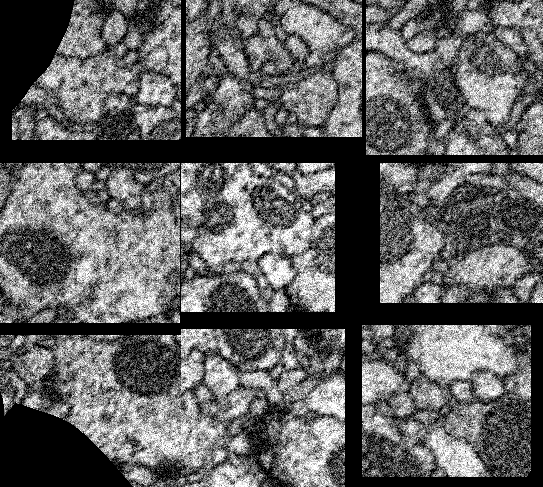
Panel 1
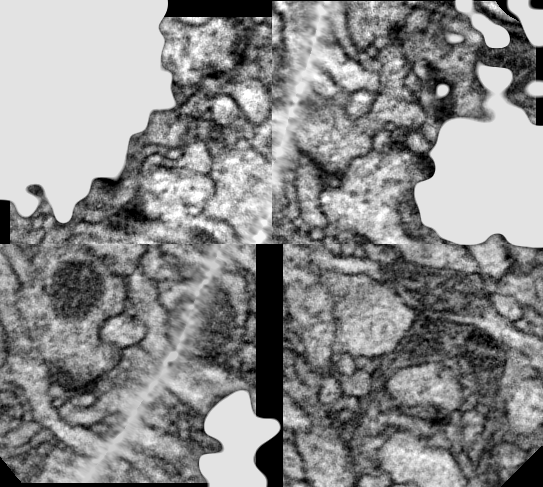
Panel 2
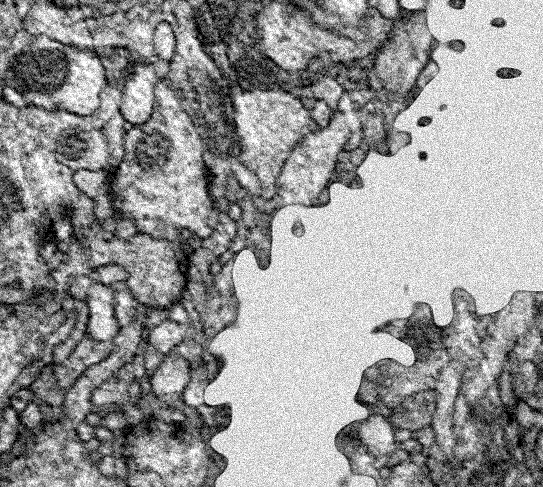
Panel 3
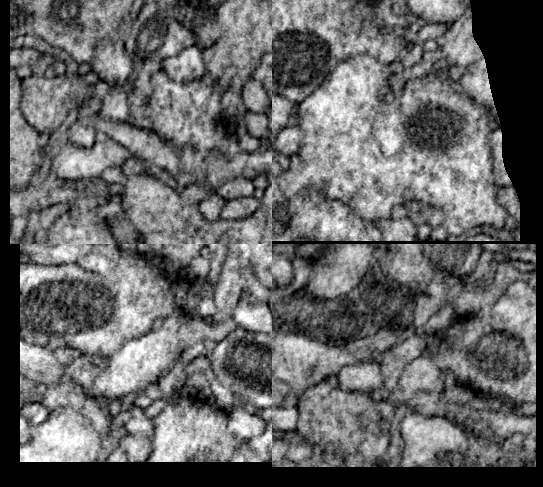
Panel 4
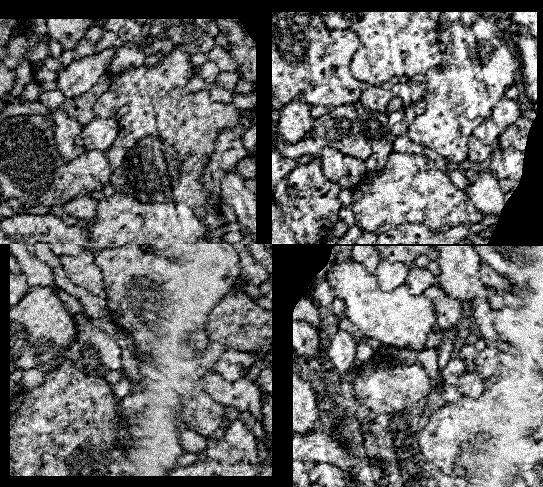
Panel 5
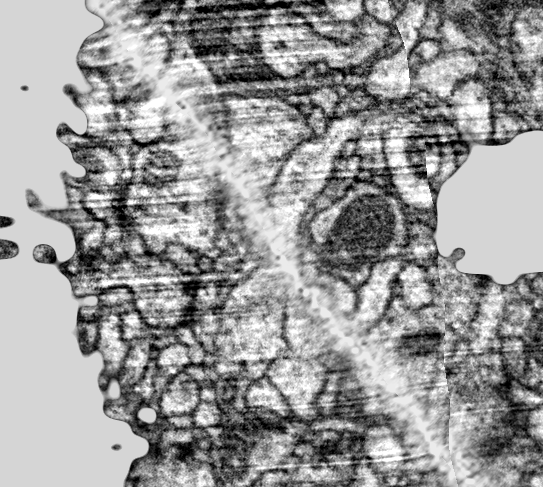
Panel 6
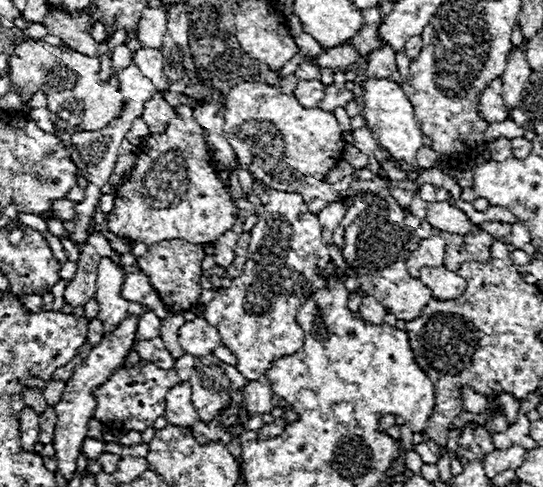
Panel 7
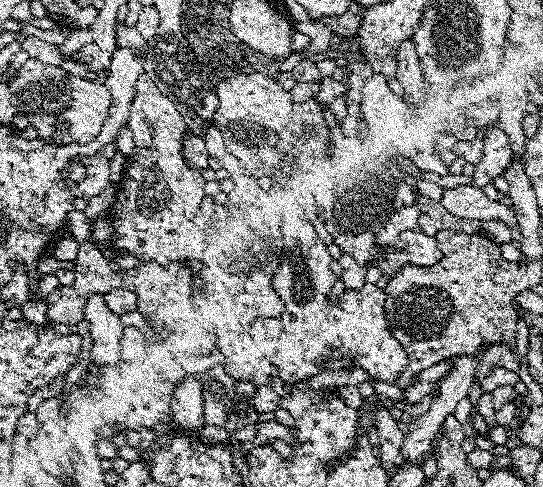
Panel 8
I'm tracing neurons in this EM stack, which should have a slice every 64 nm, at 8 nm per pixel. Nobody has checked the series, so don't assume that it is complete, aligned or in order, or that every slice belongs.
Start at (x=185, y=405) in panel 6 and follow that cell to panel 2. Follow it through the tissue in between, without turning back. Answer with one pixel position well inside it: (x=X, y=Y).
(x=252, y=97)

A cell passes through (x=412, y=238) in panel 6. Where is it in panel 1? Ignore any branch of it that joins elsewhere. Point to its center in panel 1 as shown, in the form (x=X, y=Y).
(x=204, y=401)

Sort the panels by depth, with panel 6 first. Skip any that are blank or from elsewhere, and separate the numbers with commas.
6, 3, 2, 8, 5, 7, 4, 1

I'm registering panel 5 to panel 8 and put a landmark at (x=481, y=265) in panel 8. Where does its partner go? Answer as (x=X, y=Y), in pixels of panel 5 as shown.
(x=143, y=95)

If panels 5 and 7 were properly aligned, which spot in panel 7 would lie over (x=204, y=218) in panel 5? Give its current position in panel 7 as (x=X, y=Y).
(x=427, y=416)

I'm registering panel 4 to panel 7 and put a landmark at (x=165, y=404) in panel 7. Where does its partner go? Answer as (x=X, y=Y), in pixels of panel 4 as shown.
(x=186, y=80)

